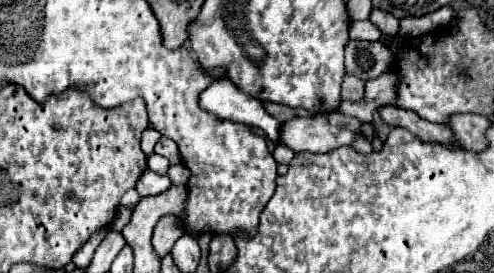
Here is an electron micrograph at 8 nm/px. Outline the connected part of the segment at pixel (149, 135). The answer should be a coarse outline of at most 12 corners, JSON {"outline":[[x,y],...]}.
{"outline":[[145,128],[141,148],[149,156],[161,138],[155,128]]}

